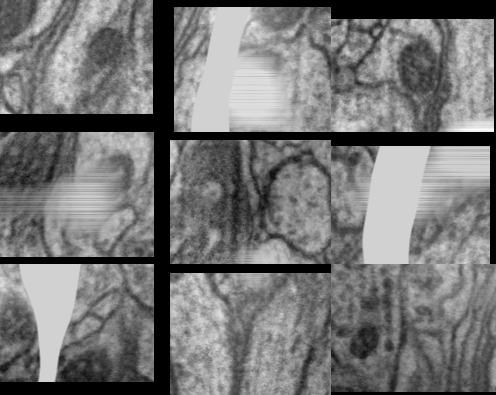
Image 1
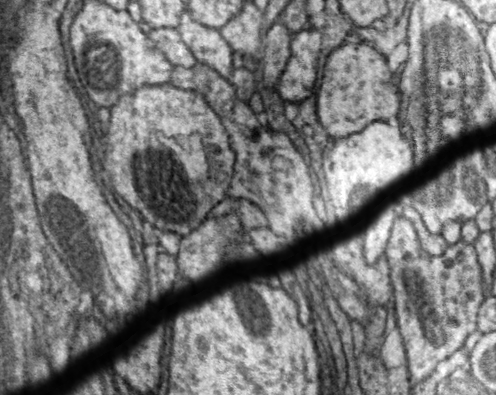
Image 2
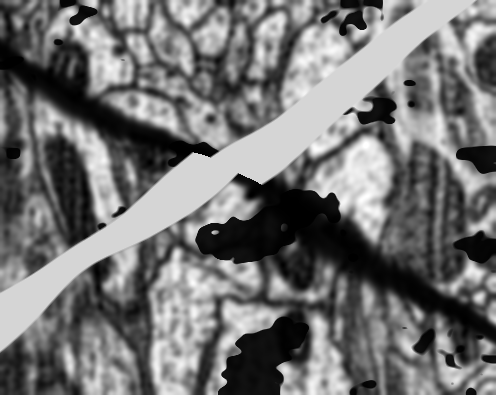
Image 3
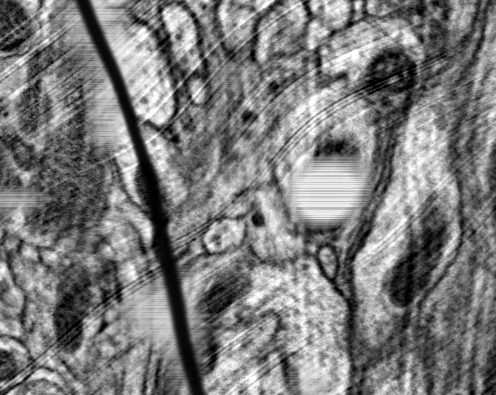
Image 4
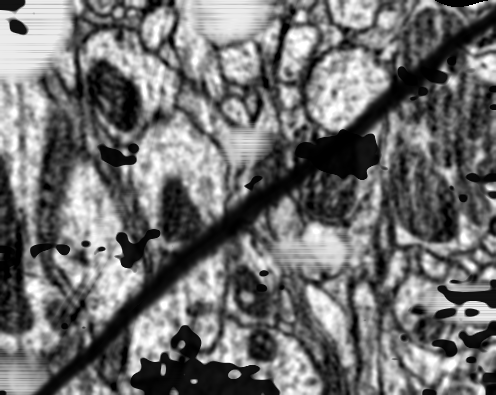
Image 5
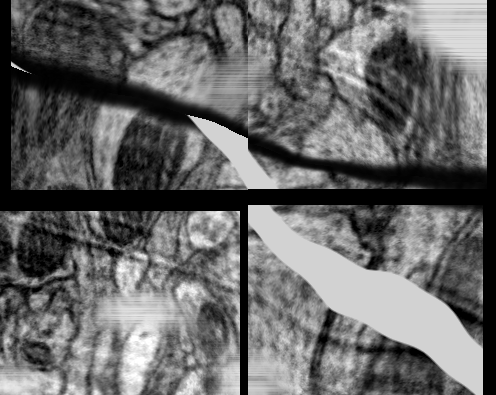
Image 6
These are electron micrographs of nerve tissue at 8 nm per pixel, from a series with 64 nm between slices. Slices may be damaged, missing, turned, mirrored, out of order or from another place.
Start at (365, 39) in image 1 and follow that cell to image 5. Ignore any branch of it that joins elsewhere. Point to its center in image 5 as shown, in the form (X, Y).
(168, 54)

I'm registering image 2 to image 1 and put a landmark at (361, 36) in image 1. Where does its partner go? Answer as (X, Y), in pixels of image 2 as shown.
(164, 32)

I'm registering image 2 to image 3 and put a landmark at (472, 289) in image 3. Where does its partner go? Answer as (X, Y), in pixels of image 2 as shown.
(463, 229)

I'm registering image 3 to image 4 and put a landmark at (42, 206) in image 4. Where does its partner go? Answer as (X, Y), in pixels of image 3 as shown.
(450, 265)

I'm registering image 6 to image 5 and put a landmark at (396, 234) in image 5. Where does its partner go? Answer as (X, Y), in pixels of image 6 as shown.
(73, 265)

